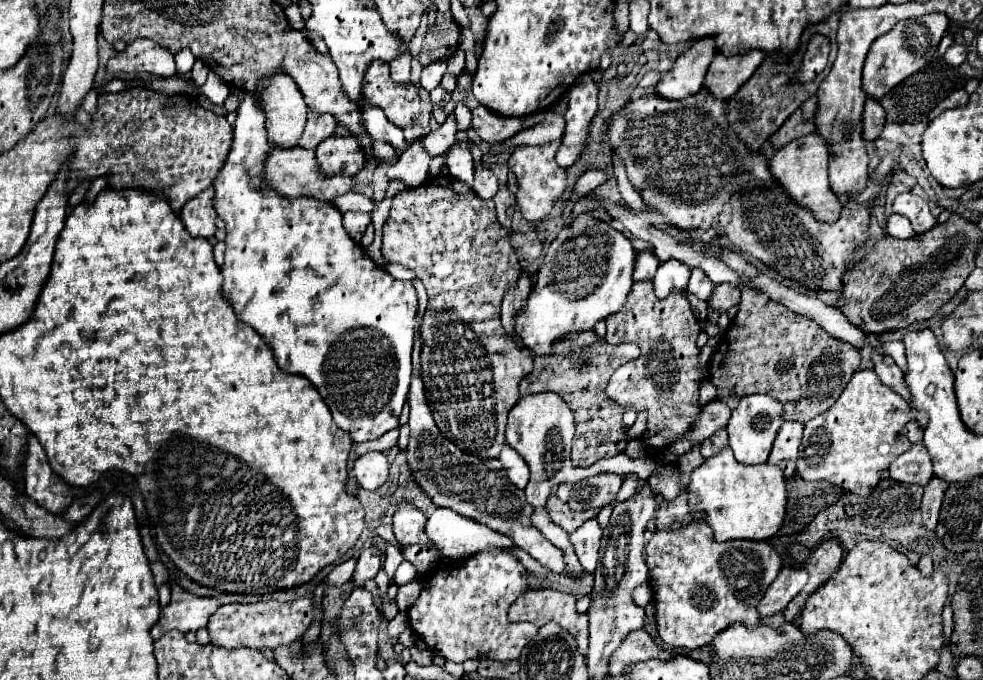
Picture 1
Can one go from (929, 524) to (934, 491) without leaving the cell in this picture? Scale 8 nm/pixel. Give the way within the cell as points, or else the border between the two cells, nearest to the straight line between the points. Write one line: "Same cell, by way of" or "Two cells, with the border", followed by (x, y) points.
Same cell, by way of (932, 521)

